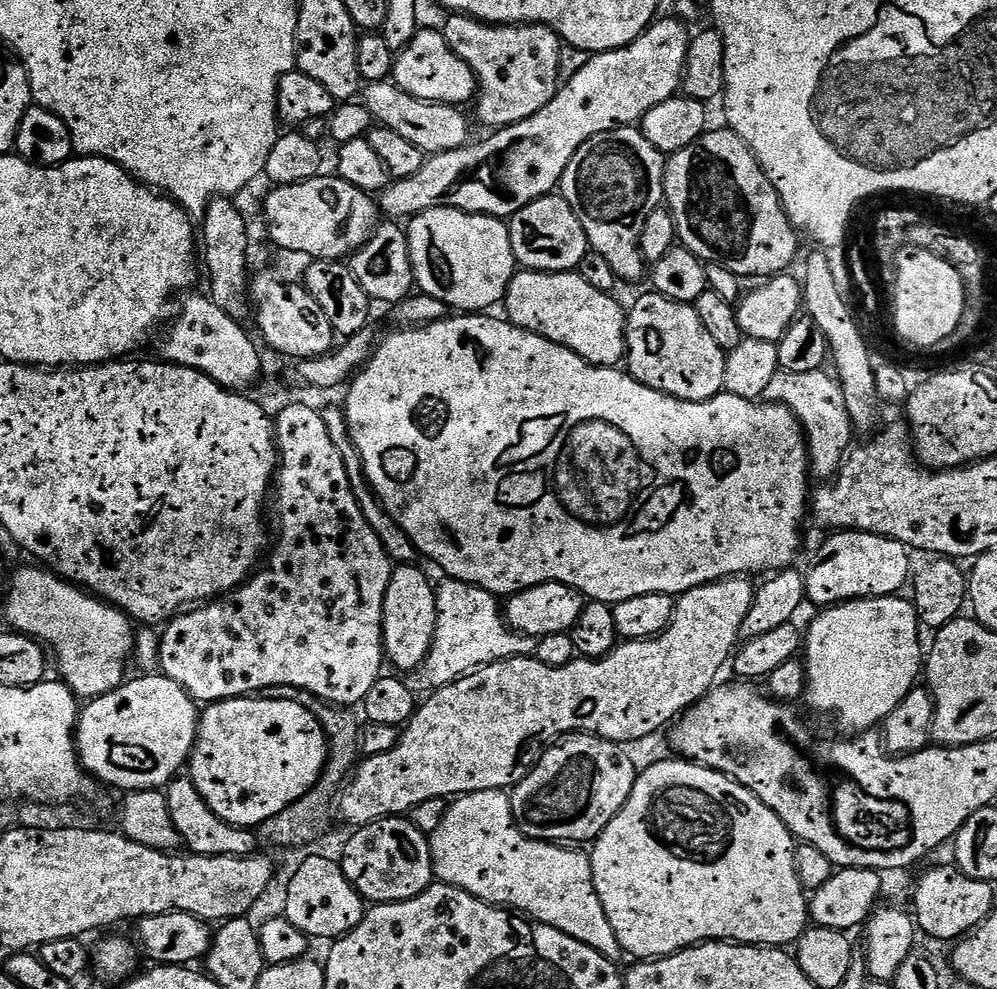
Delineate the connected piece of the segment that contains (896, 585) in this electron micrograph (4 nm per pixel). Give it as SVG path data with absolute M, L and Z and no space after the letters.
M836 530L829 536L832 537L817 550L812 565L804 572L804 594L809 605L845 604L848 600L895 596L903 593L903 588L905 591L914 572L905 544L889 536L855 530Z

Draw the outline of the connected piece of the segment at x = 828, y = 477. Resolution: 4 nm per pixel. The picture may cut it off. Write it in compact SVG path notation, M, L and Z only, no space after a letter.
M778 370L768 383L763 399L767 403L784 405L796 416L808 445L810 474L813 479L828 482L835 479L854 439L844 392L838 380L827 371L807 371L801 374Z

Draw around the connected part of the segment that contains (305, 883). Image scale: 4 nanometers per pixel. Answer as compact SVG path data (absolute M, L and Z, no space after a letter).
M308 856L296 868L292 881L288 884L288 893L284 896L284 919L298 926L308 937L320 940L335 941L341 936L348 935L362 922L366 911L366 901L354 885L346 878L346 874L340 869L335 859L327 860L324 856Z

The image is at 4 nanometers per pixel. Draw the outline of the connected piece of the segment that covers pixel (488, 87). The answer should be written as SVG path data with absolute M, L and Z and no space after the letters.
M452 14L442 25L450 50L476 75L476 116L488 130L508 128L528 120L556 97L561 83L562 41L544 24L485 24L471 16Z

